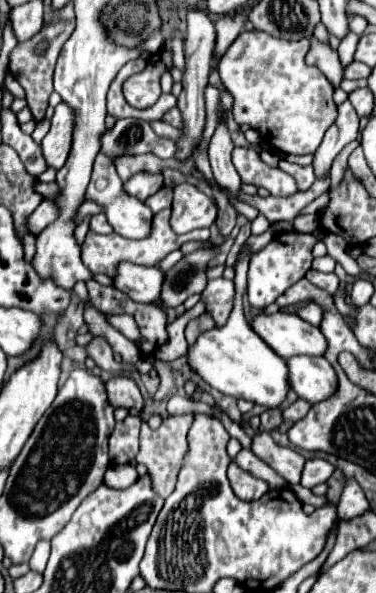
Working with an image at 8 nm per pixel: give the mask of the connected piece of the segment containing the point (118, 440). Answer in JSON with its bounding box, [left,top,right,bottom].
[109,416,139,464]

